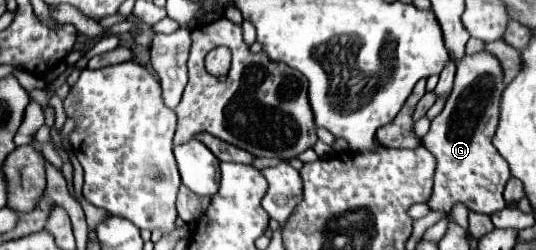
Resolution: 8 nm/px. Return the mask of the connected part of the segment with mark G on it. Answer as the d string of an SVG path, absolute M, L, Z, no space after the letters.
M489 52L453 60L457 66L453 92L439 116L431 120L431 130L423 136L423 146L435 154L435 186L429 198L431 212L449 214L455 204L465 204L473 212L493 214L507 206L503 190L511 178L507 162L493 146L493 136L499 122L499 98L505 88L499 60Z

